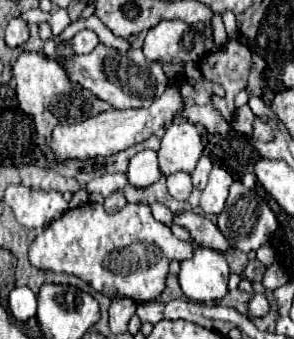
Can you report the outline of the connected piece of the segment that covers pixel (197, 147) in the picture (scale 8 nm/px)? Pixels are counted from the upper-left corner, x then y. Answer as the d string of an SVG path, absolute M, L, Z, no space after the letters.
M175 120L167 126L159 150L159 166L165 176L175 172L191 174L203 154L201 132L189 120Z

